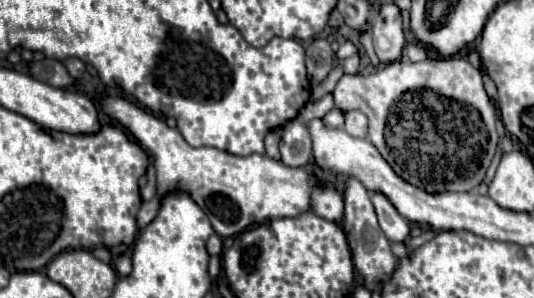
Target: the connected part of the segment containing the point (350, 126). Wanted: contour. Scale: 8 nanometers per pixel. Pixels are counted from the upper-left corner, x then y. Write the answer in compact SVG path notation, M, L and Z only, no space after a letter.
M348 111L344 129L354 137L366 137L368 135L368 117L362 111Z

